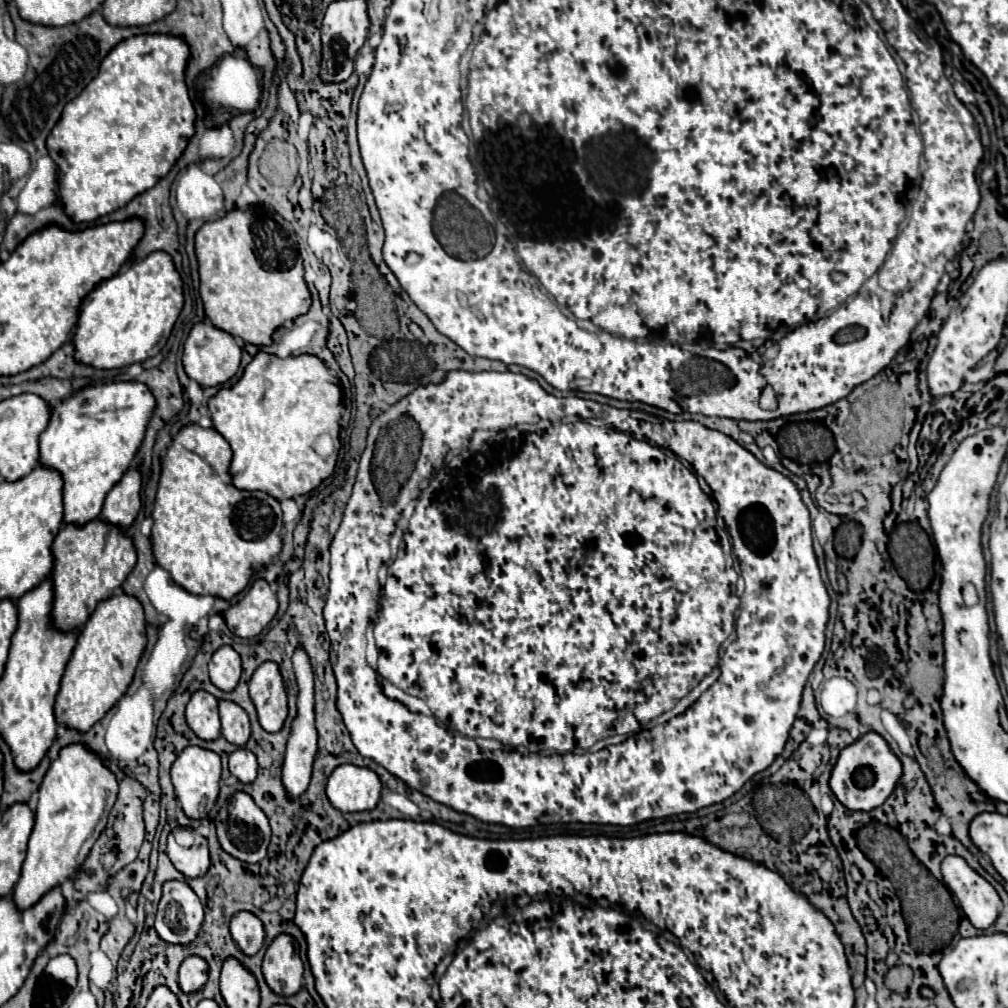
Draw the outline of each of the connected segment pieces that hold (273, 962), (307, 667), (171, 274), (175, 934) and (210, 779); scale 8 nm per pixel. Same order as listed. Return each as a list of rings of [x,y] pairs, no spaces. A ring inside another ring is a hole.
[[[278,934],[272,940],[264,954],[262,972],[268,986],[282,996],[292,996],[302,988],[304,968],[296,940],[290,934]]]
[[[296,648],[294,656],[292,656],[292,666],[294,666],[294,674],[296,674],[296,684],[298,684],[298,714],[292,720],[290,726],[290,736],[288,736],[288,748],[286,748],[286,758],[284,758],[284,768],[282,768],[282,782],[288,790],[290,798],[298,798],[310,782],[310,774],[312,774],[312,762],[316,756],[316,742],[318,742],[318,732],[314,726],[314,672],[312,672],[312,664],[308,654],[302,648]]]
[[[154,252],[154,256],[146,256],[146,260],[134,262],[126,272],[116,274],[110,280],[104,280],[98,288],[94,288],[94,292],[90,292],[82,300],[78,312],[78,326],[72,340],[74,360],[98,370],[114,370],[156,356],[164,348],[172,332],[172,326],[182,310],[182,304],[184,304],[182,280],[166,252]]]
[[[168,880],[156,912],[156,932],[170,944],[190,944],[200,932],[204,908],[196,892],[184,880]]]
[[[186,746],[176,762],[170,768],[170,776],[172,776],[172,784],[176,790],[176,798],[182,804],[182,810],[186,812],[188,818],[200,820],[206,818],[206,814],[212,810],[216,798],[218,798],[218,790],[220,790],[220,756],[212,750],[204,750],[200,746]]]

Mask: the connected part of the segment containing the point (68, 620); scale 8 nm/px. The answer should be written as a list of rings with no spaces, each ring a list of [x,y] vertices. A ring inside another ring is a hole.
[[[92,520],[78,528],[72,524],[62,526],[52,544],[54,568],[52,568],[52,614],[50,622],[60,632],[78,632],[80,626],[92,616],[94,608],[108,600],[126,580],[136,564],[136,550],[128,536],[116,526],[102,520]]]

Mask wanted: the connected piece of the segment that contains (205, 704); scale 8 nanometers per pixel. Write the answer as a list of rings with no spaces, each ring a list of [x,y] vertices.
[[[196,690],[186,704],[186,722],[196,732],[198,738],[204,740],[218,738],[220,736],[218,700],[206,690]]]

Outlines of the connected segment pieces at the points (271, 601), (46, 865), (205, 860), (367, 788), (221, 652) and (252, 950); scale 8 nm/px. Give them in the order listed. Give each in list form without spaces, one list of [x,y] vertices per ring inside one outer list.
[[[258,578],[248,588],[246,596],[224,612],[224,620],[236,636],[254,638],[274,618],[276,610],[278,610],[276,592],[270,588],[266,580]]]
[[[70,744],[62,748],[58,760],[48,768],[38,794],[28,858],[12,890],[12,902],[20,912],[34,906],[52,888],[62,886],[74,870],[82,866],[100,832],[106,828],[108,814],[118,794],[118,782],[94,752],[86,750],[82,744]]]
[[[172,832],[168,834],[168,848],[166,848],[172,864],[186,876],[186,878],[196,878],[208,872],[210,858],[208,858],[208,840],[200,836],[198,832],[194,834],[194,844],[184,848],[180,846]]]
[[[354,764],[338,766],[326,784],[328,800],[340,812],[372,810],[380,800],[382,782],[376,772]]]
[[[232,646],[218,648],[210,658],[208,670],[210,670],[212,684],[216,684],[224,692],[234,690],[240,680],[240,672],[242,672],[238,652]]]
[[[236,912],[230,920],[230,934],[244,954],[256,954],[264,942],[262,920],[252,912]]]

